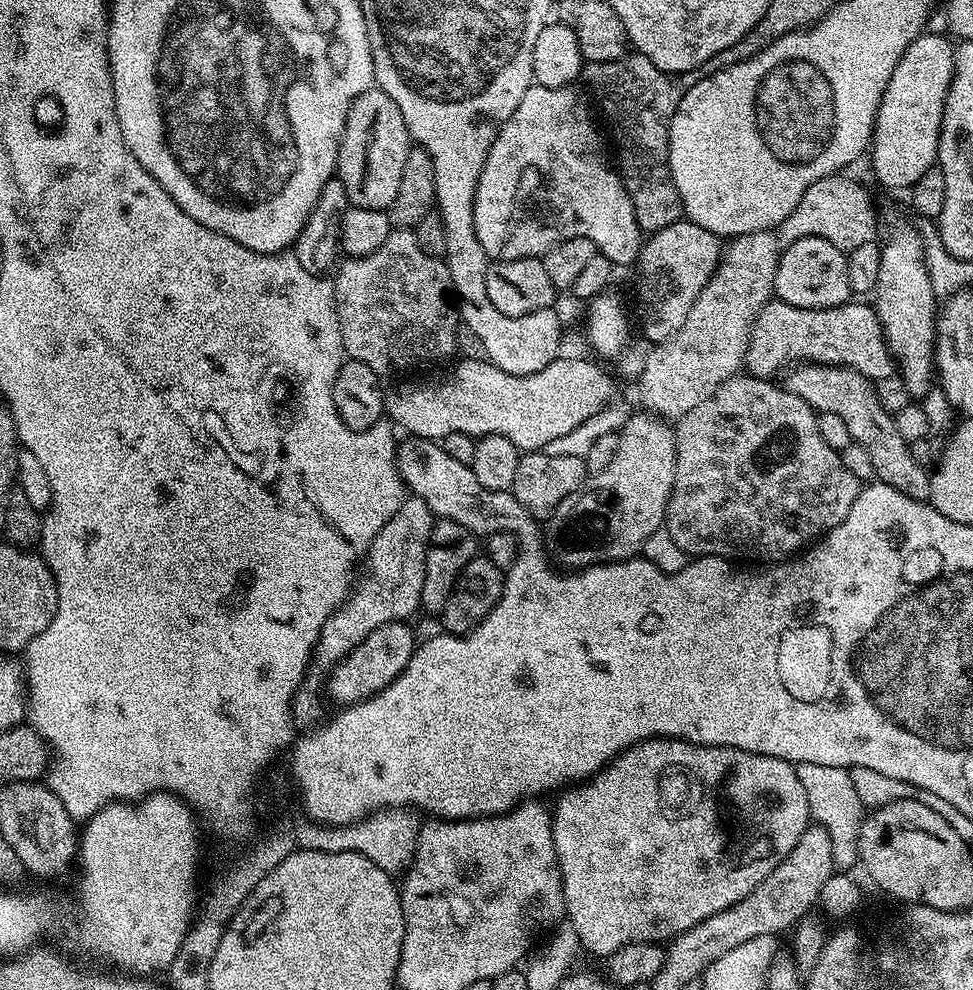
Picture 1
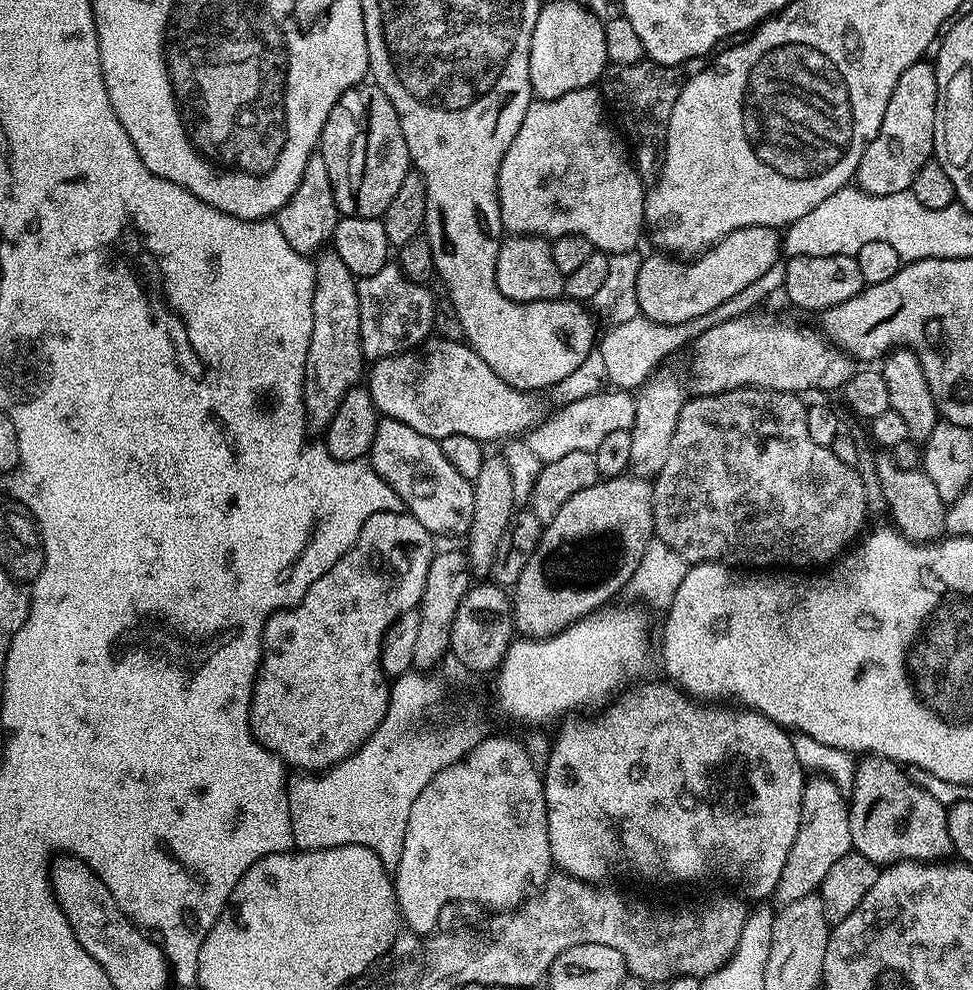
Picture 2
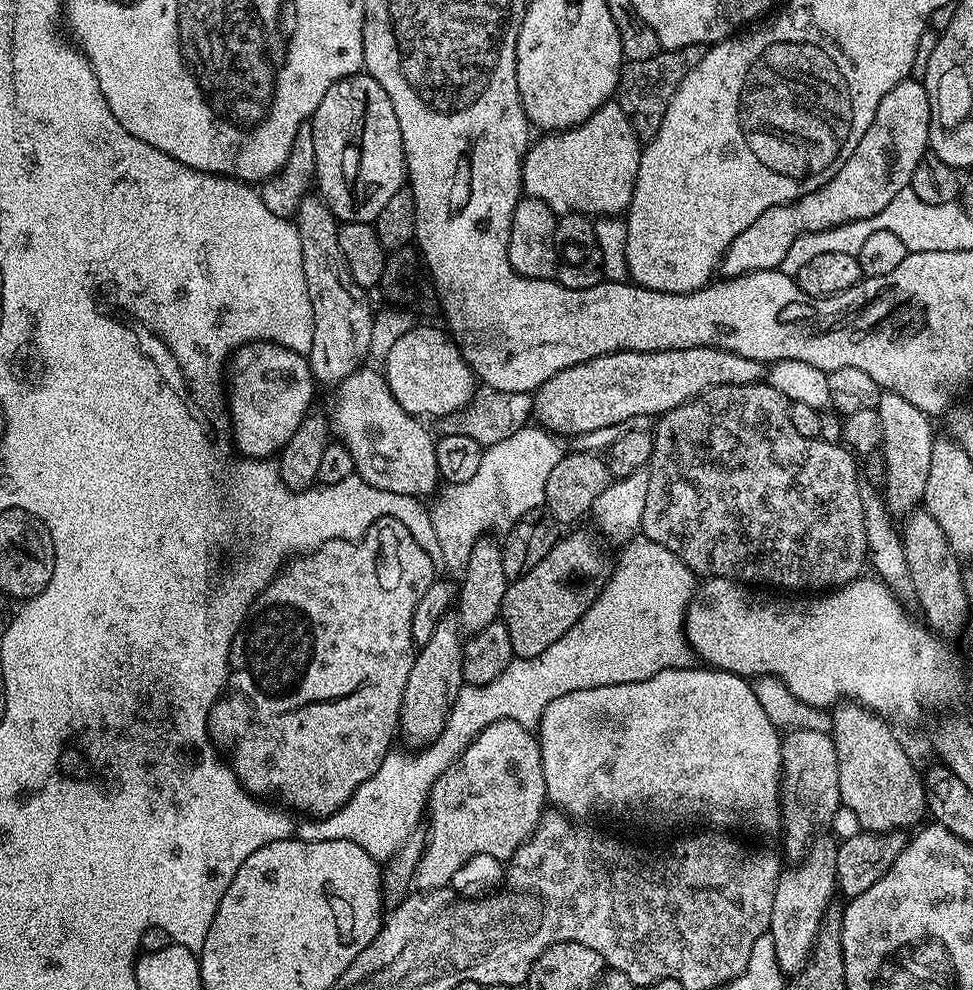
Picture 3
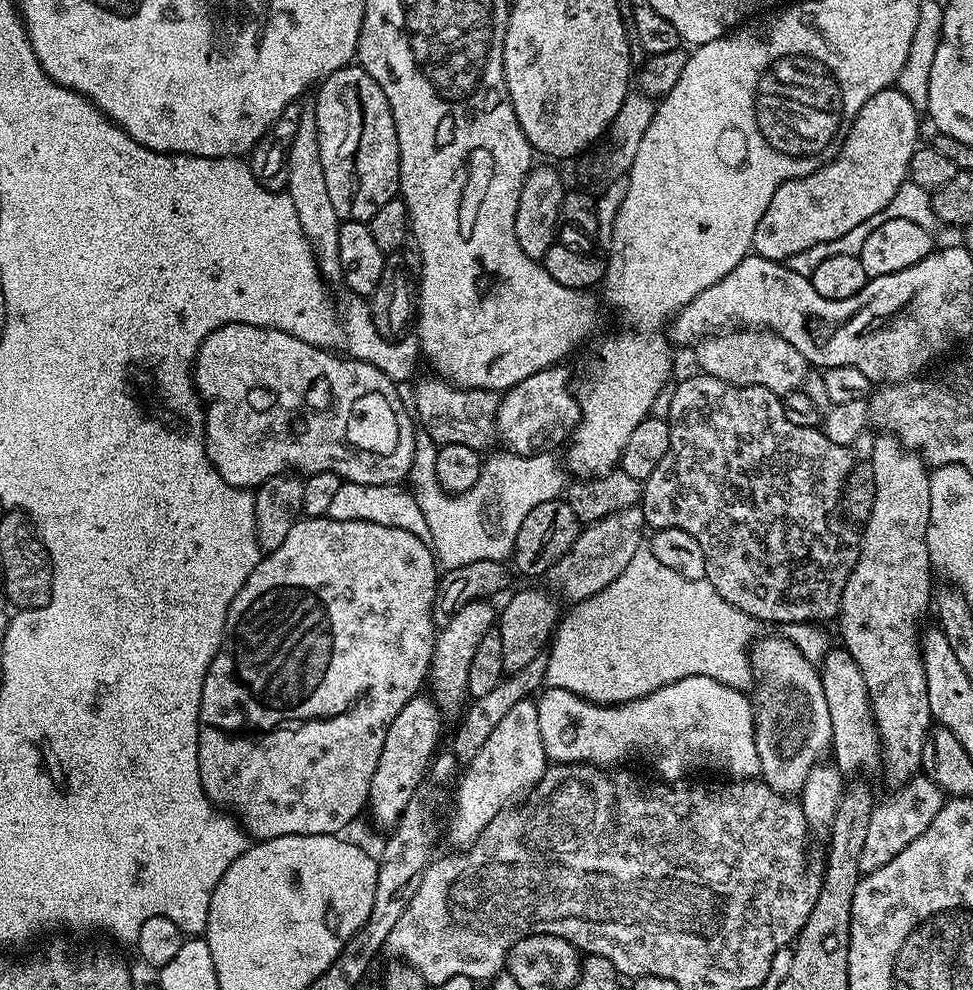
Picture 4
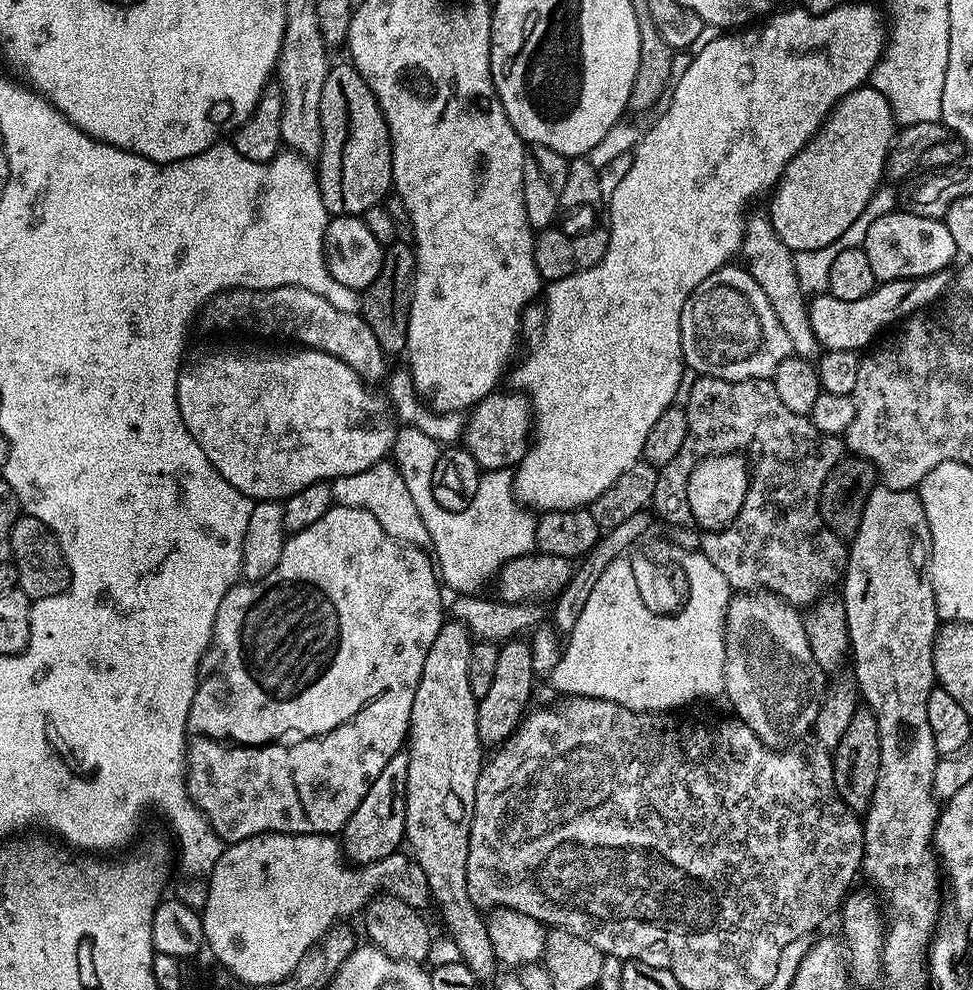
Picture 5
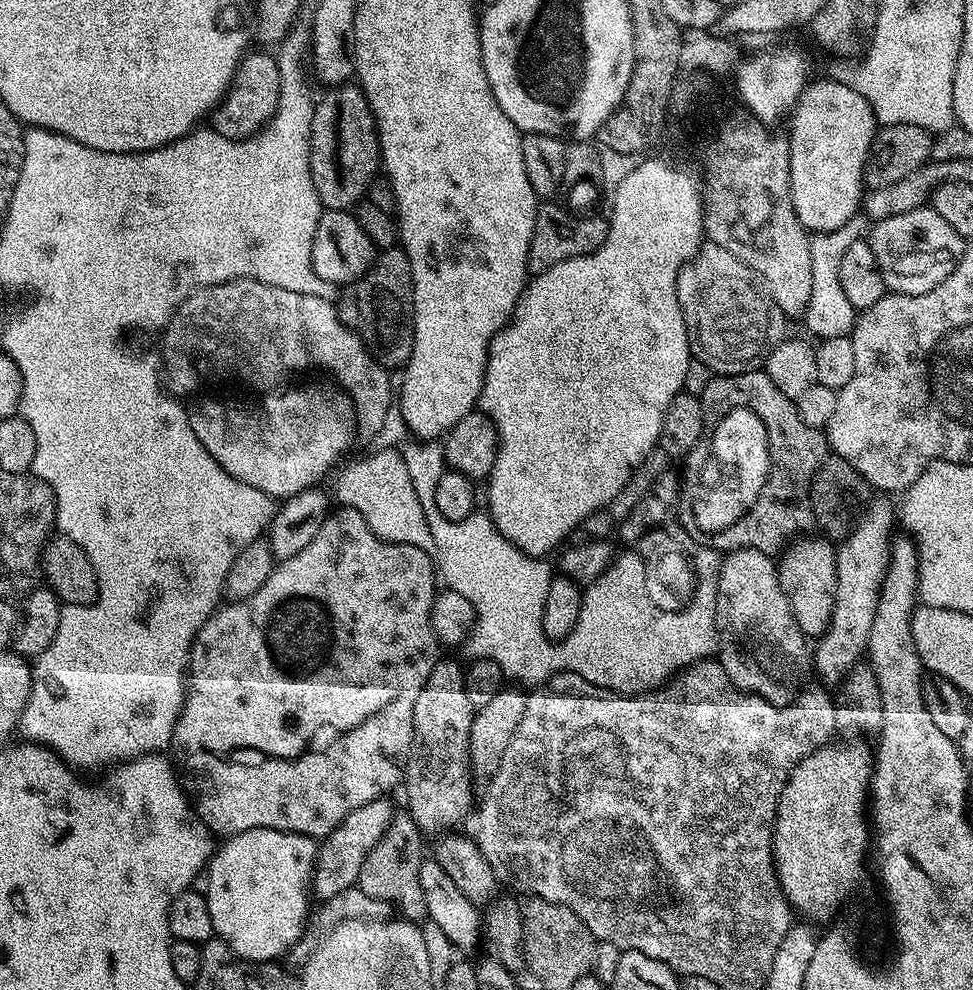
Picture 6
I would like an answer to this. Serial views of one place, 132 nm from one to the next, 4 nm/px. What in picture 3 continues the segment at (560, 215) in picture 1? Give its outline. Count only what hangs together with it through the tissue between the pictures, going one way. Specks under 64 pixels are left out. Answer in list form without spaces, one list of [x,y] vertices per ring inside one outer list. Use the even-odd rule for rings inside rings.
[[[614,102],[603,104],[586,122],[577,128],[566,128],[541,135],[541,140],[531,145],[524,154],[522,166],[522,192],[524,196],[533,196],[557,214],[565,212],[583,212],[589,218],[601,216],[620,216],[627,213],[634,182],[638,178],[638,166],[642,151],[641,141],[630,126],[622,106]]]

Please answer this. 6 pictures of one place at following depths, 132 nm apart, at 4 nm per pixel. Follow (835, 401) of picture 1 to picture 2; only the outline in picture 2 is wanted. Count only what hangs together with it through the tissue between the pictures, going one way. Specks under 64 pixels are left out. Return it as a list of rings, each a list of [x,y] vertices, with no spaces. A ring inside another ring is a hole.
[[[880,454],[875,457],[876,477],[880,483],[880,489],[884,495],[884,508],[886,512],[892,515],[891,523],[896,531],[901,532],[908,540],[914,541],[915,544],[931,544],[945,535],[944,513],[946,511],[946,501],[942,498],[942,494],[938,494],[938,486],[934,486],[934,482],[930,482],[928,475],[919,467],[903,468],[896,460],[891,460],[891,455]]]

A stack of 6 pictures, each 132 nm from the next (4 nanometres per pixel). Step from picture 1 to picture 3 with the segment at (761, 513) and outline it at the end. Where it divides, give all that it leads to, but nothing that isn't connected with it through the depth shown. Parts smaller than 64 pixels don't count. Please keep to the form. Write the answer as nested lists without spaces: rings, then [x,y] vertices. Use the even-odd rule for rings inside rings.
[[[766,382],[758,384],[727,384],[726,386],[718,386],[706,390],[701,396],[696,396],[693,400],[688,400],[682,406],[678,406],[674,410],[664,413],[654,424],[654,435],[652,437],[652,458],[648,461],[646,469],[648,474],[648,493],[646,494],[646,510],[642,510],[642,522],[640,523],[640,532],[654,542],[658,542],[658,546],[666,546],[666,550],[670,550],[677,556],[682,563],[688,567],[691,572],[696,573],[700,578],[726,578],[734,580],[737,584],[745,586],[768,586],[764,584],[773,584],[773,589],[783,590],[788,594],[823,594],[829,590],[841,588],[843,584],[848,584],[851,580],[861,579],[863,568],[868,564],[868,543],[866,542],[866,518],[862,510],[862,494],[860,486],[862,483],[862,472],[858,467],[858,460],[855,455],[843,443],[831,444],[822,439],[811,440],[810,438],[802,438],[802,434],[798,434],[798,430],[794,427],[794,422],[790,422],[790,410],[788,409],[790,401],[782,394],[778,394],[778,390],[774,390]]]

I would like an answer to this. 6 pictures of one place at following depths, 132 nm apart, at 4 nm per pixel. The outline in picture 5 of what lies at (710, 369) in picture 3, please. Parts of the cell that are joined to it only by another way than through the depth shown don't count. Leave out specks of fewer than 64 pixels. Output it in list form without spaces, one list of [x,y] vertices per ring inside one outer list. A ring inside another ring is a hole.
[[[515,390],[507,391],[490,393],[479,400],[466,416],[462,444],[484,472],[499,468],[515,469],[530,447],[530,433],[534,428],[532,403],[527,396]]]

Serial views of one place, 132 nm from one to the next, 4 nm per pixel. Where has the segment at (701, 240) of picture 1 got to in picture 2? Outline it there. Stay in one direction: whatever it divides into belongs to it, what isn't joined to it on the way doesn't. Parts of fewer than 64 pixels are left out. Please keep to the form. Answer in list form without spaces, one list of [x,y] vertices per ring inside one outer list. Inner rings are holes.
[[[746,226],[742,230],[734,230],[719,240],[713,248],[692,259],[677,258],[671,254],[645,255],[640,261],[638,270],[638,306],[640,315],[654,323],[676,324],[689,322],[700,314],[707,314],[719,306],[726,298],[741,293],[752,282],[758,282],[774,262],[782,259],[782,236],[777,229],[770,226]]]

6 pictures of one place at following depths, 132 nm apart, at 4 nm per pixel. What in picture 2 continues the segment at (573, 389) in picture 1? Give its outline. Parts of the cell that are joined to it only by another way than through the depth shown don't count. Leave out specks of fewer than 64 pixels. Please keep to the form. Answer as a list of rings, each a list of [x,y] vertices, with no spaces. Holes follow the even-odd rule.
[[[429,338],[419,348],[381,356],[367,369],[366,387],[381,417],[406,422],[410,430],[418,430],[418,434],[426,434],[438,441],[450,434],[466,434],[466,438],[481,442],[520,438],[530,433],[546,416],[544,404],[537,393],[519,392],[514,386],[502,382],[502,378],[498,378],[498,374],[482,362],[482,358],[478,358],[473,348],[459,340]]]

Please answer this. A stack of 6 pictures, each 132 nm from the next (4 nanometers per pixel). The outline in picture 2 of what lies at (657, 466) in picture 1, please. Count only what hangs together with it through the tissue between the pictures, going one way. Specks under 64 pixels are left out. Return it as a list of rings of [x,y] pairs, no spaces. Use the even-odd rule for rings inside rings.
[[[625,474],[623,476],[615,476],[613,480],[605,480],[603,478],[596,481],[594,486],[586,486],[586,490],[580,490],[578,494],[574,494],[574,498],[570,498],[566,502],[566,506],[562,506],[562,510],[558,510],[558,514],[554,514],[554,518],[547,521],[543,525],[540,541],[534,550],[534,554],[530,554],[530,558],[526,562],[526,566],[522,570],[522,574],[516,580],[512,597],[512,622],[515,631],[521,637],[529,640],[544,640],[547,636],[556,636],[562,630],[566,630],[574,622],[578,622],[582,618],[586,618],[592,612],[598,612],[601,608],[611,605],[612,600],[620,591],[627,589],[632,583],[632,575],[634,570],[638,570],[638,562],[642,562],[642,554],[646,554],[646,546],[654,538],[652,531],[652,484],[645,477],[635,474]]]

